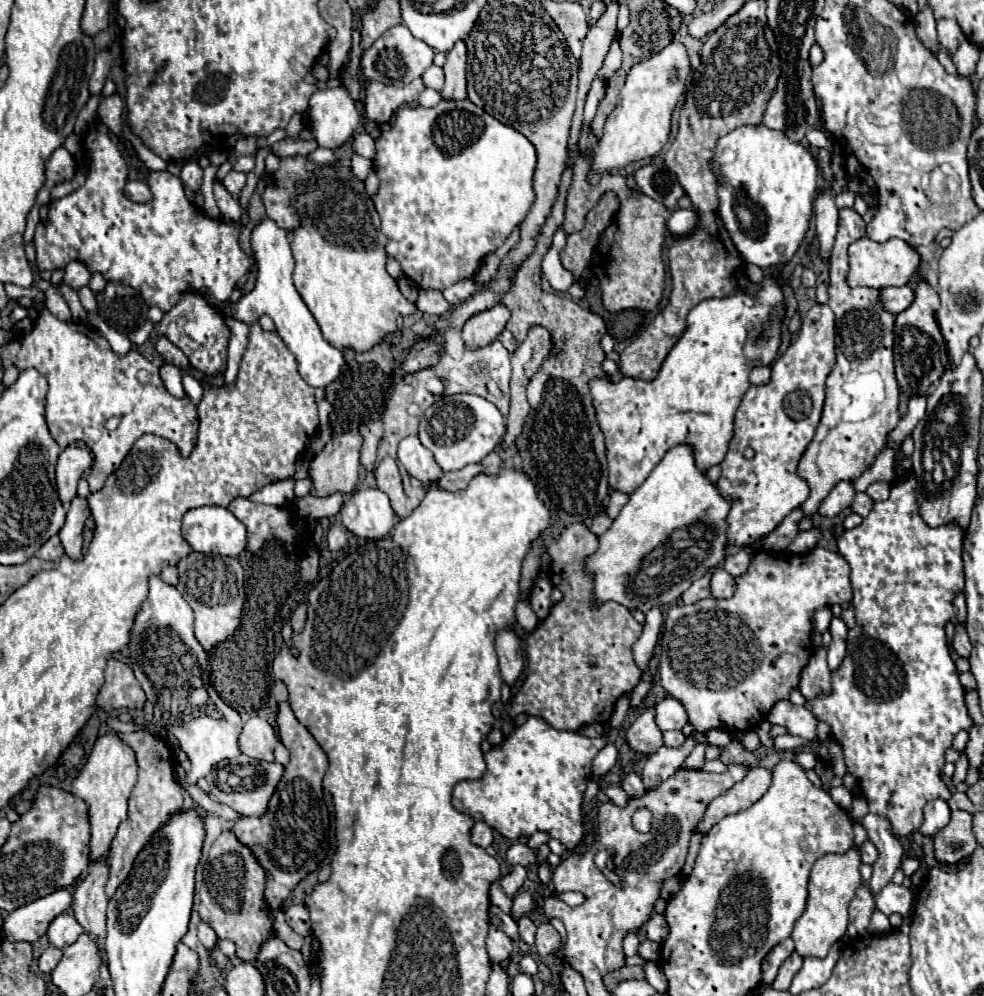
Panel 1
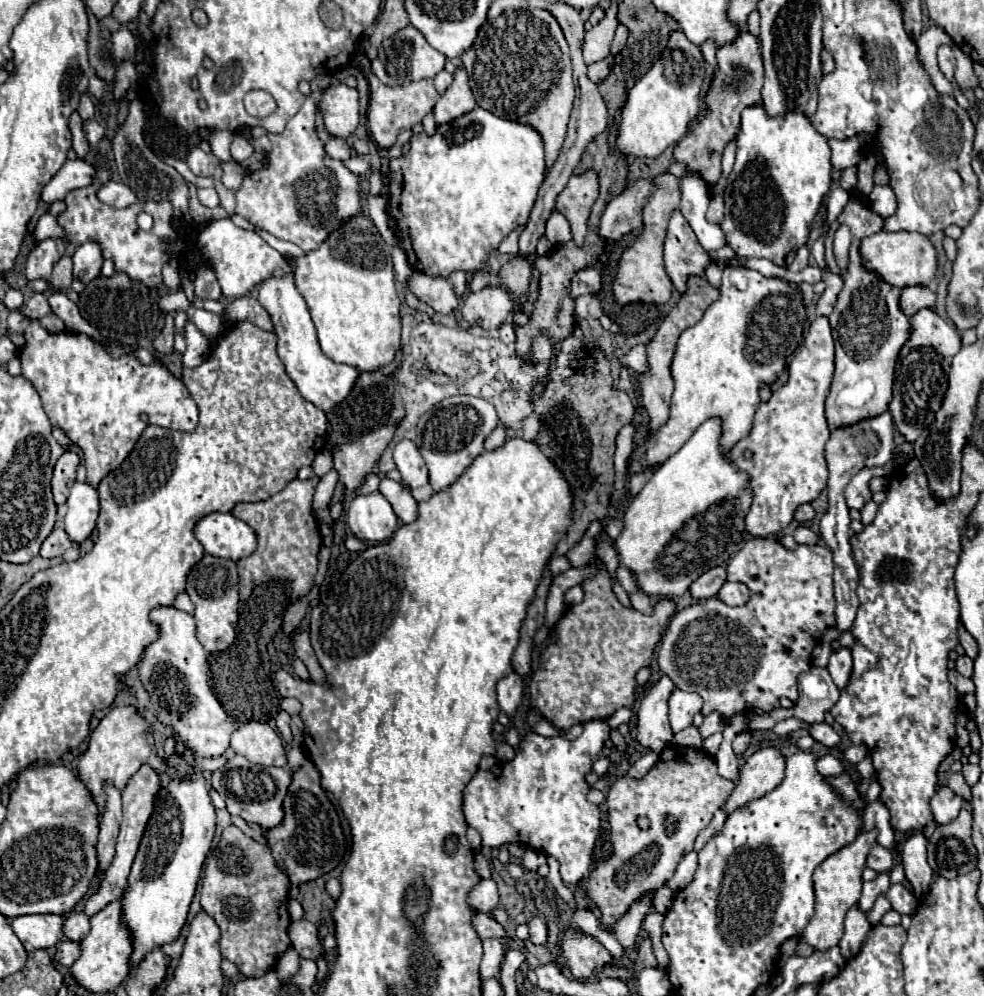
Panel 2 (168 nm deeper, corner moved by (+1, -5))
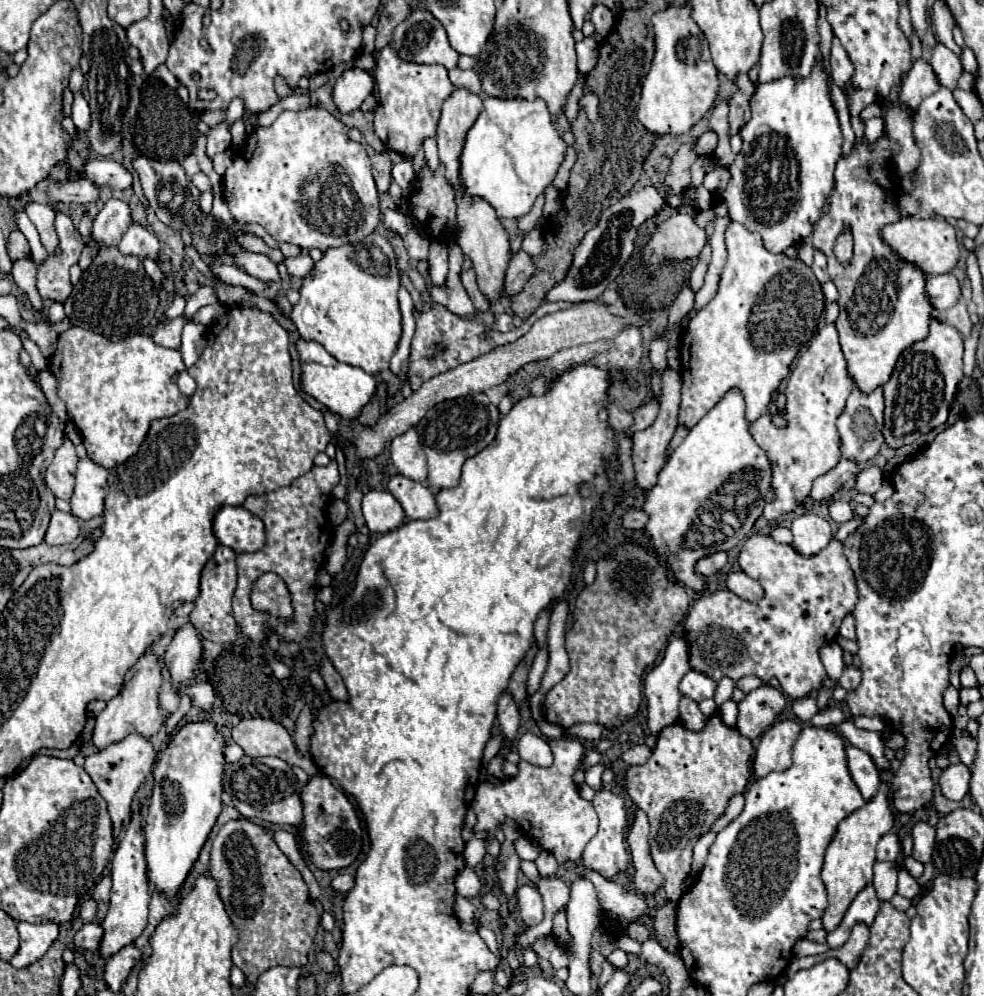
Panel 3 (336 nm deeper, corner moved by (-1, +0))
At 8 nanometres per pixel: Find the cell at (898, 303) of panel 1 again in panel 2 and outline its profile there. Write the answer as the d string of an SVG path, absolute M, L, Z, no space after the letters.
M908 286L902 290L900 306L906 316L914 316L922 308L934 308L936 306L936 292L928 286Z

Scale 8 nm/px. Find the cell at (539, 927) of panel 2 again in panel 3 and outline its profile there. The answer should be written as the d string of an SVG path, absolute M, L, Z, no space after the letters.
M522 885L516 891L518 897L518 913L520 919L526 925L538 925L544 917L544 909L542 909L542 897L538 893L538 889L534 885Z

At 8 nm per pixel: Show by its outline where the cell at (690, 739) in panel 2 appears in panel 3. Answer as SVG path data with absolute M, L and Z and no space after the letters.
M684 699L680 701L680 719L684 721L684 725L690 731L702 731L706 727L706 715L702 715L702 711L698 709L698 703L692 703L692 699Z

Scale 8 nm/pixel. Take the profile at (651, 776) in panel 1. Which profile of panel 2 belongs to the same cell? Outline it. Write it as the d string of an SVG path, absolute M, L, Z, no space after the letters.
M712 712L710 716L706 716L704 722L702 722L702 726L700 726L702 738L710 736L714 732L722 732L722 730L724 730L724 720L722 720L722 716L718 716L718 712Z

